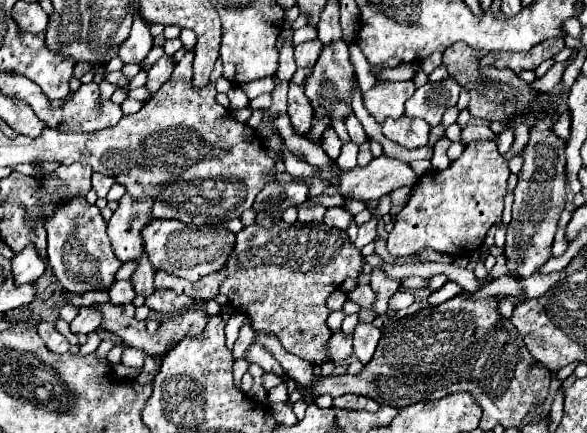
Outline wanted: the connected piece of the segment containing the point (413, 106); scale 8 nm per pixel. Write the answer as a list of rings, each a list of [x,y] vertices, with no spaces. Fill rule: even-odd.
[[[446,78],[434,84],[426,82],[408,98],[406,116],[422,118],[430,126],[438,126],[446,108],[458,102],[458,94],[460,94],[460,84],[456,84],[454,78]]]

